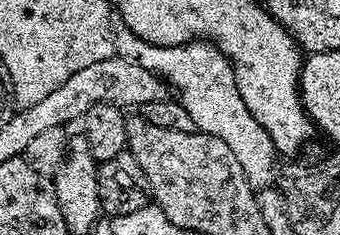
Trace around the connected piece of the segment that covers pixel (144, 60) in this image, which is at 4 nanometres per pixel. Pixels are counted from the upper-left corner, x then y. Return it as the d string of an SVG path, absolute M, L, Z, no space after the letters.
M115 18L113 26L116 55L150 70L169 84L178 102L184 105L184 109L188 109L192 121L196 121L198 130L212 137L220 137L220 141L232 149L236 161L240 161L240 169L244 169L248 185L255 192L273 188L280 174L280 156L264 125L260 125L260 121L248 113L248 105L244 105L240 89L236 89L236 73L230 58L220 53L220 49L213 43L195 41L182 43L178 47L161 47L136 37L136 33L132 33L132 29L128 29L122 19Z

